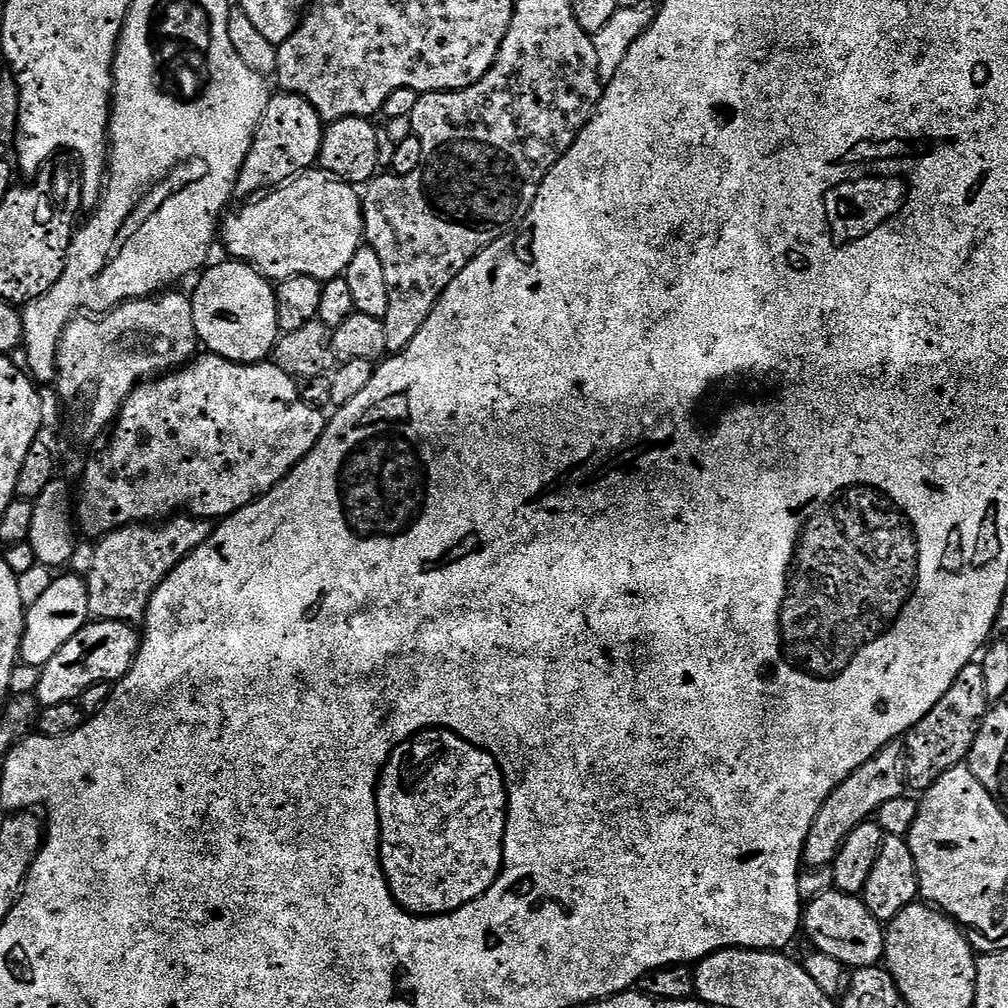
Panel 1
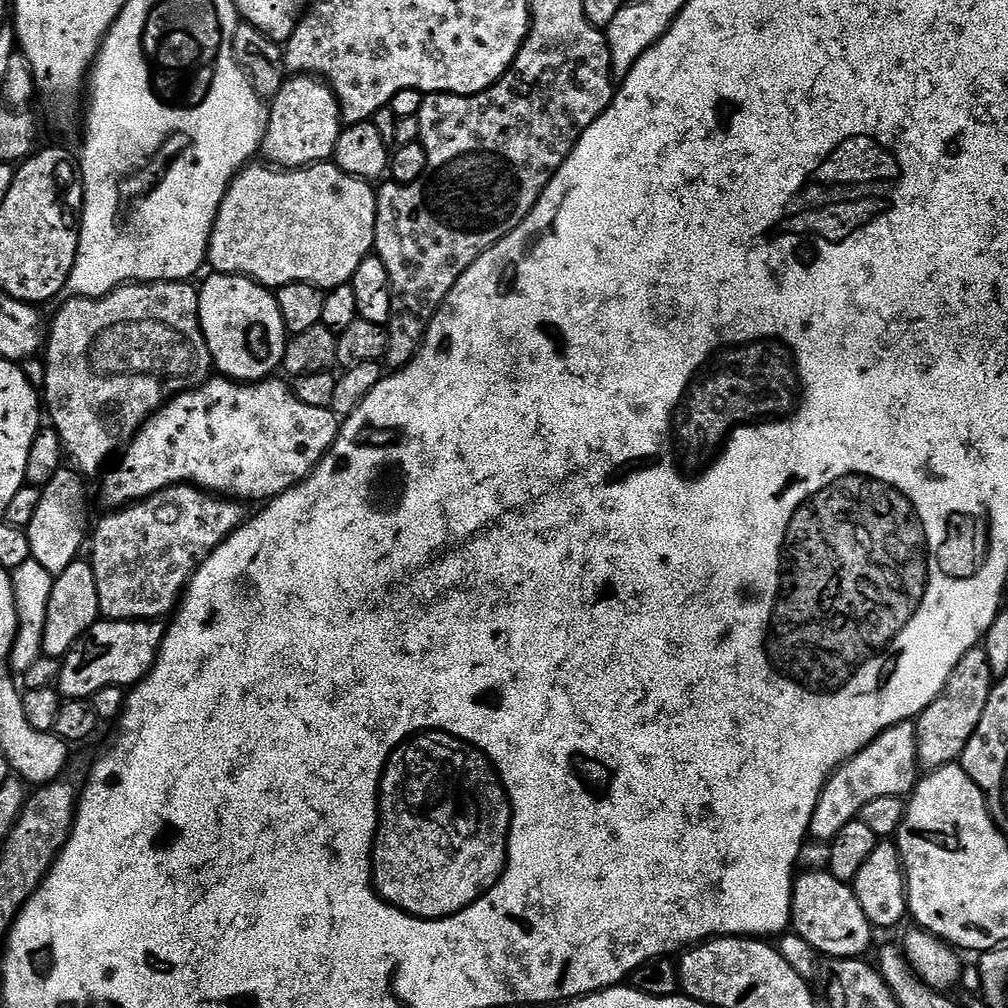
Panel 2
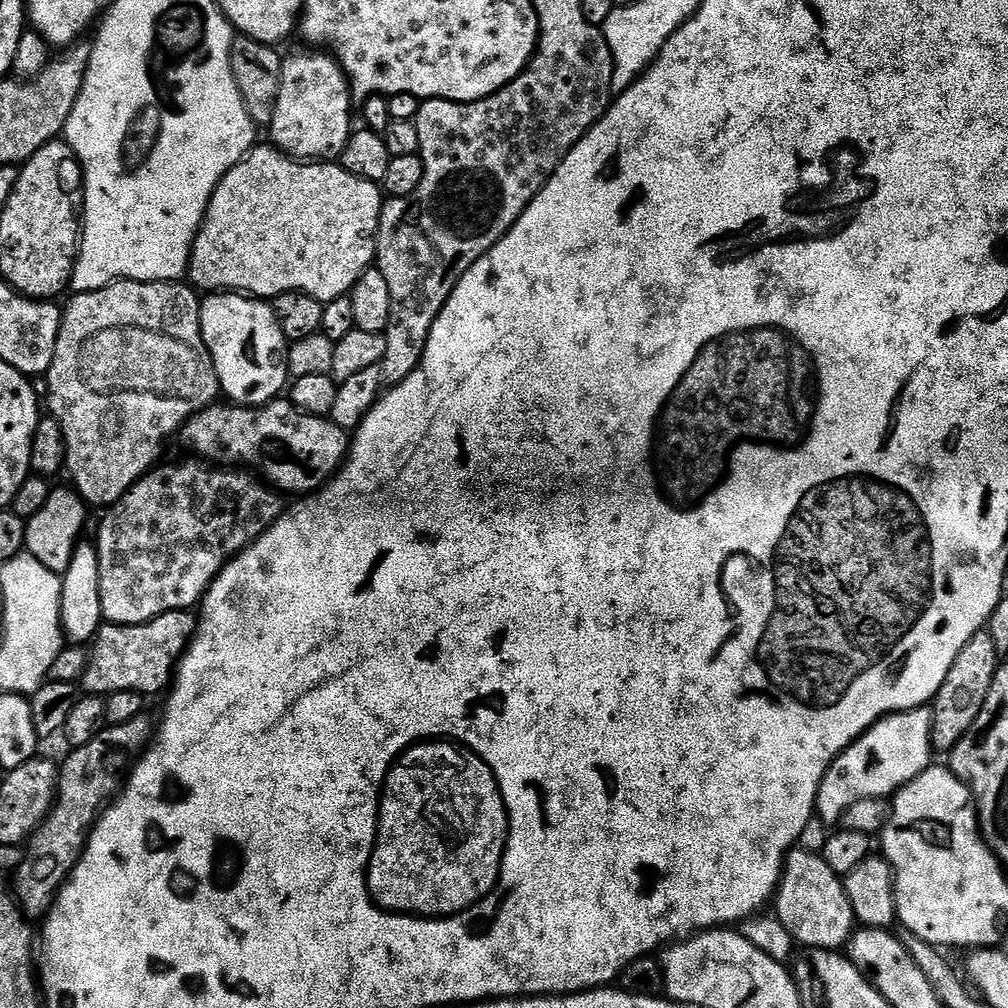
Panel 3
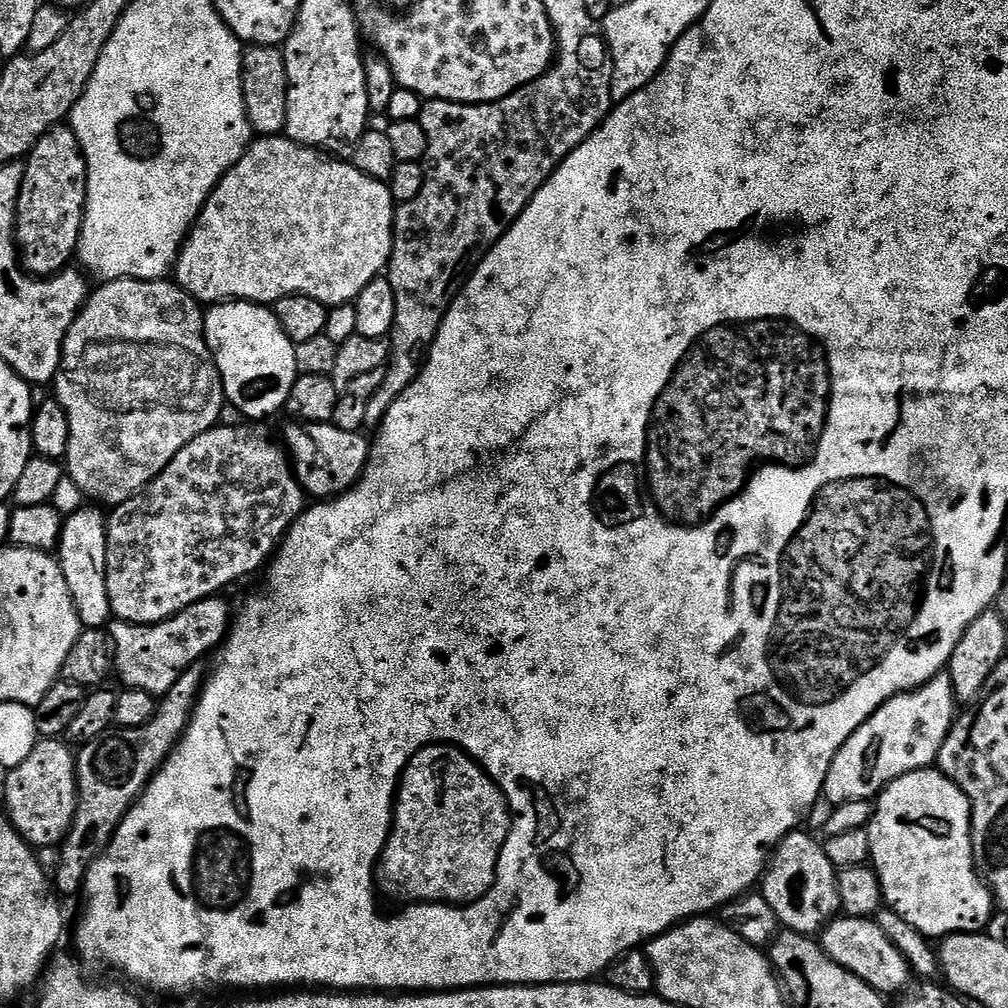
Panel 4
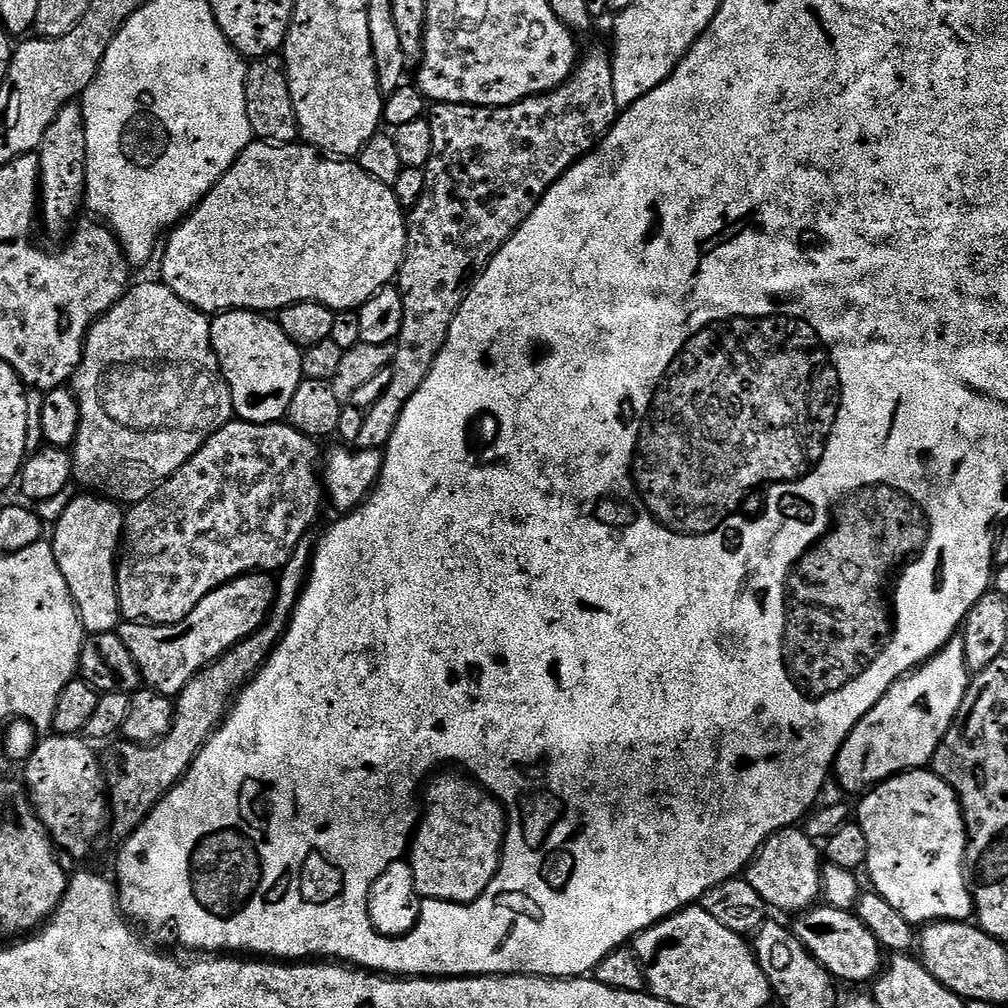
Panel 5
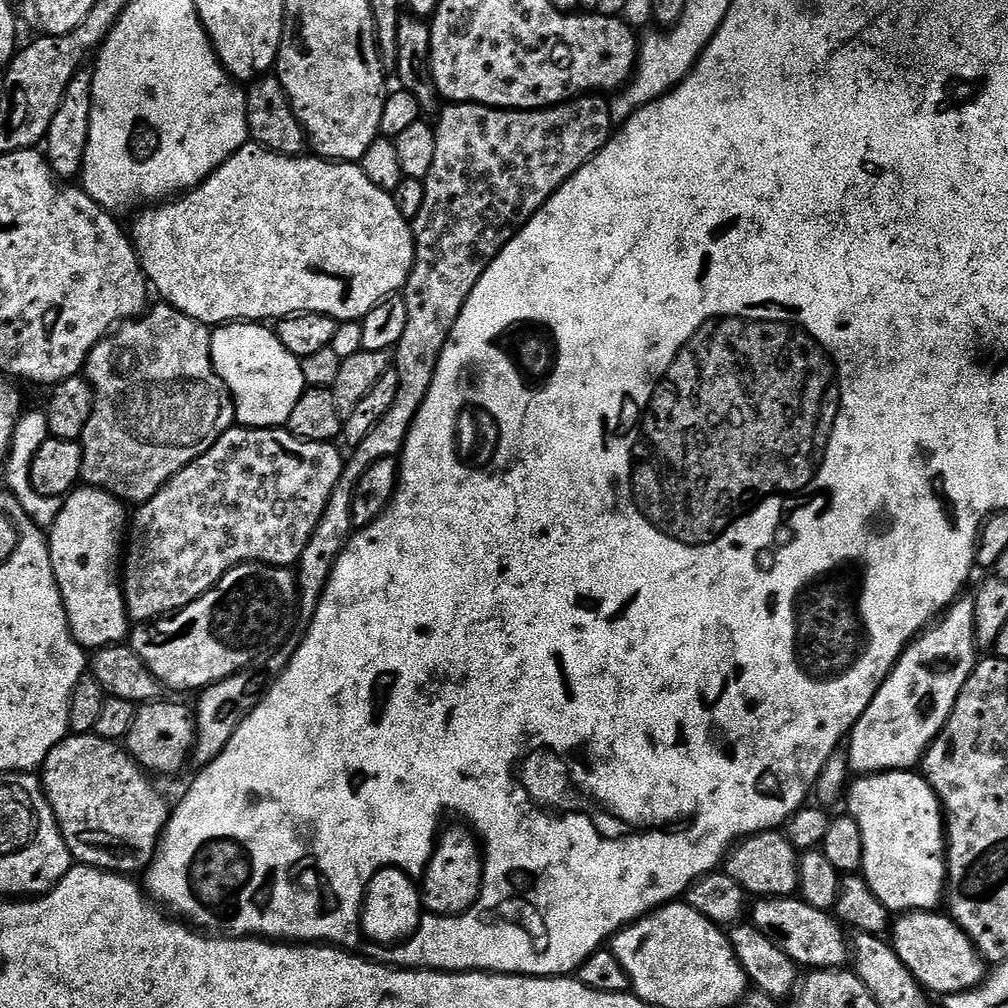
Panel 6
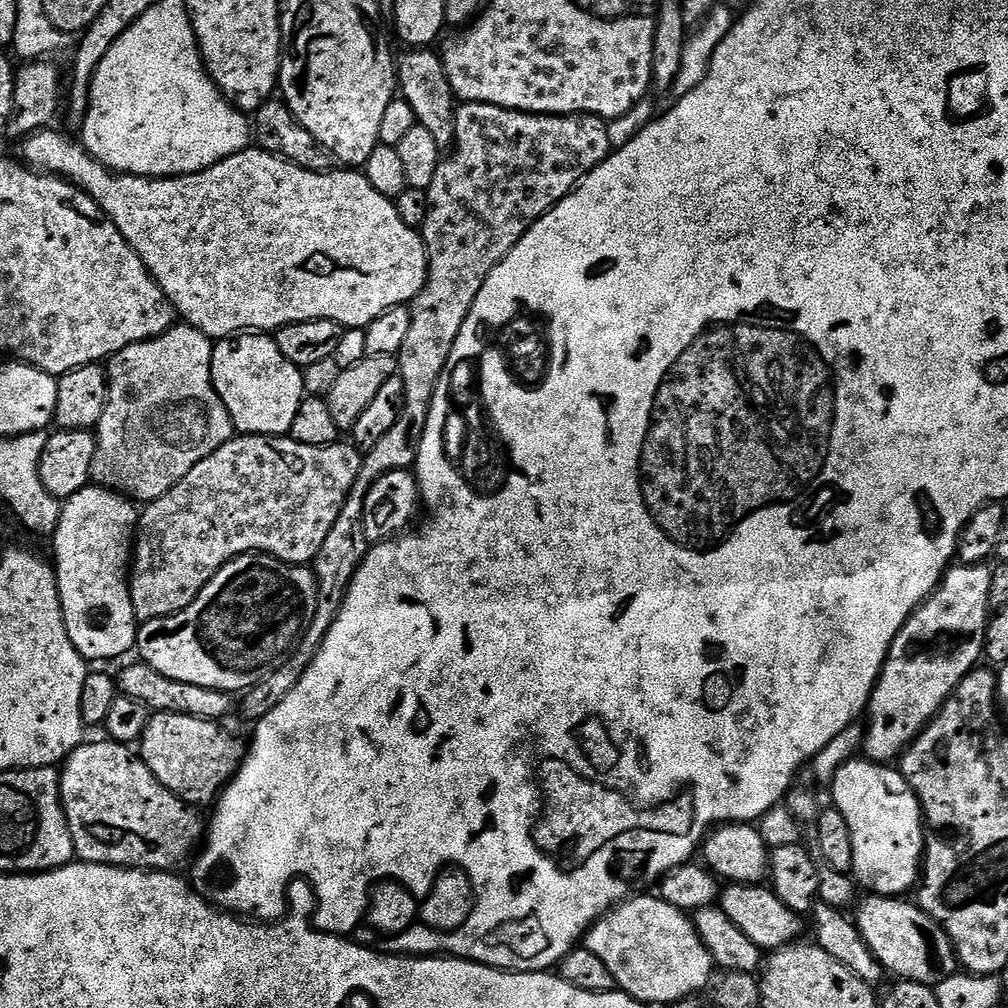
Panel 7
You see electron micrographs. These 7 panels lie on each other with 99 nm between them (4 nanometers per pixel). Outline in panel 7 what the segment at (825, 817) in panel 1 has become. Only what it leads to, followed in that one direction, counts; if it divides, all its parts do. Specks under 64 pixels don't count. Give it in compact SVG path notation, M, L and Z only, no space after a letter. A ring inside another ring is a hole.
M957 563L949 567L932 595L914 609L912 617L902 626L894 638L892 649L888 651L888 661L880 671L880 679L876 682L876 689L866 709L868 732L866 728L862 736L862 752L867 759L873 762L895 761L939 712L963 676L981 663L984 635L990 619L991 581L992 568L987 563Z

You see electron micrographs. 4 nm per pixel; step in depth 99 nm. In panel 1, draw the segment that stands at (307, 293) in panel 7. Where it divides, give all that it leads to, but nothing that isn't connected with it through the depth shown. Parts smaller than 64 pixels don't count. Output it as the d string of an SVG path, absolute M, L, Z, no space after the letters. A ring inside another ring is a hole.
M323 170L302 172L287 184L241 204L244 205L237 212L227 213L222 224L222 240L224 236L224 248L228 251L225 253L233 260L244 261L273 282L295 276L309 276L323 282L335 276L344 276L354 254L365 243L361 193L345 180L339 180Z

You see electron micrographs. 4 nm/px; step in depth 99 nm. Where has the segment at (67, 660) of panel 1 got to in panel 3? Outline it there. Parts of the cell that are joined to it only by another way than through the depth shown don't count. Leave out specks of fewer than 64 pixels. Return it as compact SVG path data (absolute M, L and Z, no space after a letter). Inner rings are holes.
M188 610L167 612L149 624L101 623L100 631L94 637L96 652L94 648L94 655L82 677L83 691L103 697L113 692L163 693L174 679L184 649L196 635L197 623L197 617Z

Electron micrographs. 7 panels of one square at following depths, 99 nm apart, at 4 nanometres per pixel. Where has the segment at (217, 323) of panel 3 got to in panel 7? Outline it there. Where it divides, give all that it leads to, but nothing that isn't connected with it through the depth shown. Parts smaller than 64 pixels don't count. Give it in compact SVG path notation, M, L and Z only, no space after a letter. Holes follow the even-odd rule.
M237 334L215 341L212 350L212 385L222 398L237 433L282 436L292 431L294 414L306 398L304 373L278 350L268 334Z

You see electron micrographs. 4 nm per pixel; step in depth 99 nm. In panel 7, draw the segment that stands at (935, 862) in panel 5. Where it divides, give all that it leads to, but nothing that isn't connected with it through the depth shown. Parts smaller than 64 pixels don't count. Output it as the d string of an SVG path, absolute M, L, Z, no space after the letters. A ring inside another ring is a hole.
M867 758L847 760L834 774L831 803L846 818L854 841L851 875L861 889L878 896L903 897L917 887L922 876L926 825L920 799L895 767Z

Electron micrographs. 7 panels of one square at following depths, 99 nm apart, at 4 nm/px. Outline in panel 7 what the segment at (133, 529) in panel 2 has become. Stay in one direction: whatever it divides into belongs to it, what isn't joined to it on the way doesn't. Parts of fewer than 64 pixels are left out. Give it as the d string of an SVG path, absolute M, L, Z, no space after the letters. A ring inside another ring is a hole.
M233 435L231 440L227 440L222 447L214 450L214 454L202 458L202 462L198 462L198 466L194 466L194 470L190 470L190 474L186 474L186 478L178 481L169 492L162 494L162 498L151 501L145 507L148 509L145 512L143 509L139 513L138 523L134 529L134 559L130 564L130 598L137 621L156 620L159 616L172 616L176 612L186 610L186 606L190 606L190 602L194 602L194 598L198 598L198 594L206 586L206 582L210 582L210 578L214 578L214 574L218 574L221 566L228 564L236 556L263 554L276 556L279 560L285 560L288 564L311 565L316 559L318 550L322 548L322 542L326 542L326 534L330 534L330 530L338 518L338 514L344 505L344 499L352 489L354 478L360 473L361 463L361 449L348 442L337 442L326 446L306 446L287 435Z

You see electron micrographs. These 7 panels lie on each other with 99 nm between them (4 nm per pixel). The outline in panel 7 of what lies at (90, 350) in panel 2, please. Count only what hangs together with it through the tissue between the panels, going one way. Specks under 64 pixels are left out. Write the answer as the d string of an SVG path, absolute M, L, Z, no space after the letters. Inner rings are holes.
M177 322L161 336L131 344L108 357L108 401L94 429L93 485L118 492L133 502L151 502L162 498L162 494L186 478L202 458L214 454L214 450L232 439L232 419L212 385L213 347L209 336L189 324Z

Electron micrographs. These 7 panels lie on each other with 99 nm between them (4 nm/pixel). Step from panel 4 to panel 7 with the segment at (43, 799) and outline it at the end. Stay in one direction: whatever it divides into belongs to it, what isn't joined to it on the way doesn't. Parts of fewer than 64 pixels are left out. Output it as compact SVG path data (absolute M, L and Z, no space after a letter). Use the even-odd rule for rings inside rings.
M107 738L96 740L93 744L82 743L68 755L59 773L60 801L70 826L76 856L83 863L114 864L117 868L141 870L176 870L184 859L187 861L197 851L198 841L205 835L206 824L203 819L200 821L196 813L199 811L166 790L166 786L154 778L146 762L127 744Z

